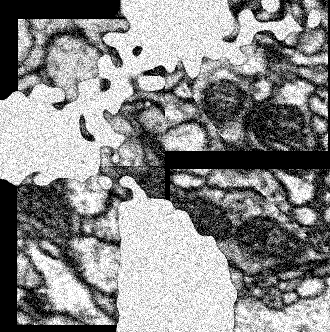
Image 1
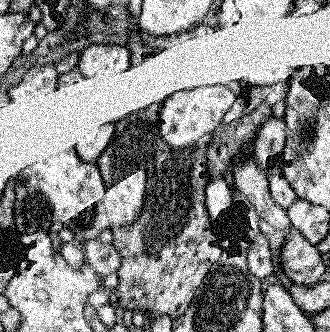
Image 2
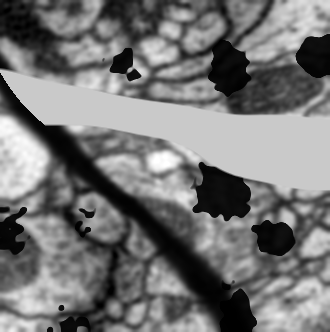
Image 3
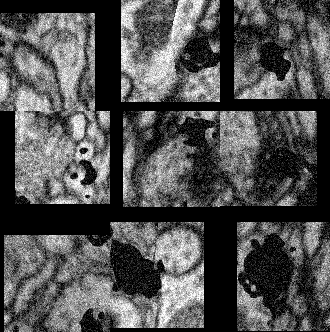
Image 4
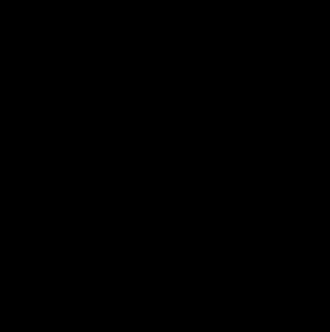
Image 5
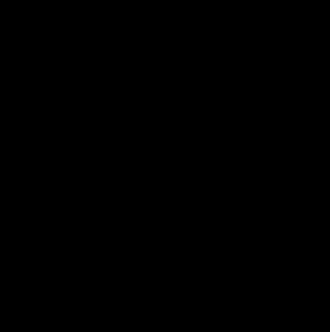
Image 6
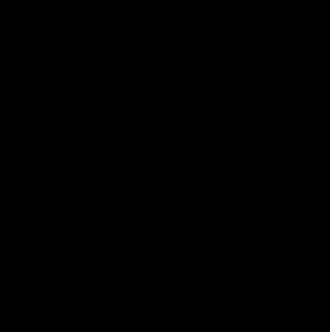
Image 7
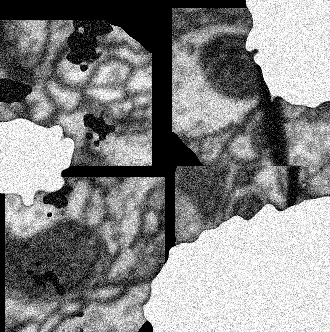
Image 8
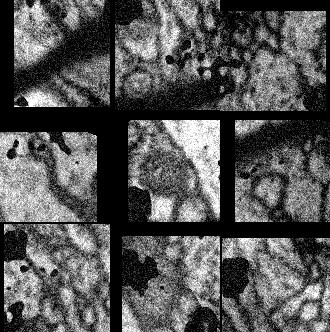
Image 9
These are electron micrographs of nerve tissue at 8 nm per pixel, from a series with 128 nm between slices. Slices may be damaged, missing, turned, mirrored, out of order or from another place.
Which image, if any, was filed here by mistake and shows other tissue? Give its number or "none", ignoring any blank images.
9

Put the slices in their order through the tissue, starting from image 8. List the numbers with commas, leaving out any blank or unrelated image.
8, 4, 3, 2, 1

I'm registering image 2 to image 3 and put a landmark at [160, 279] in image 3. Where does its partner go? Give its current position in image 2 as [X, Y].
[37, 88]

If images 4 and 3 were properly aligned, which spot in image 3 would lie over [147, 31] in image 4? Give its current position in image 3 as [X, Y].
[296, 81]

